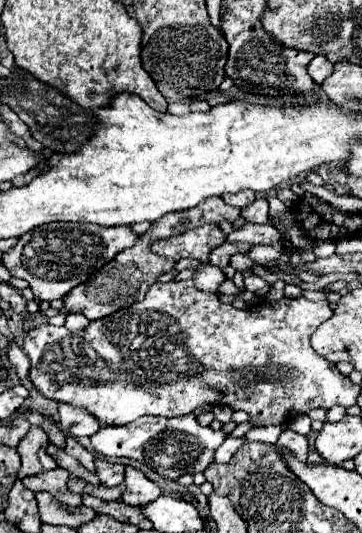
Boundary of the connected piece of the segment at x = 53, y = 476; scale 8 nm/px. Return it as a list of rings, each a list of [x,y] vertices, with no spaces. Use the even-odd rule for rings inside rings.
[[[55,468],[55,470],[47,470],[35,476],[27,476],[23,478],[25,488],[29,488],[31,492],[49,492],[53,494],[53,498],[61,504],[67,506],[81,506],[81,496],[73,494],[67,488],[67,480],[69,480],[69,472],[63,468]]]

